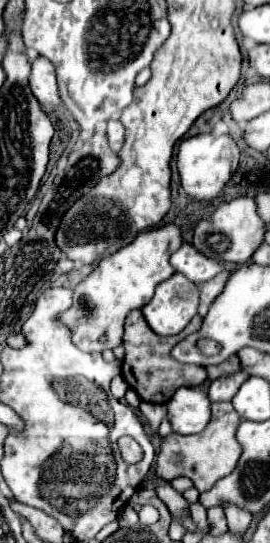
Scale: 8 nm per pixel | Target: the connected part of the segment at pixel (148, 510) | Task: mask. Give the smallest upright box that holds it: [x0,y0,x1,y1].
[139,506,159,526]

